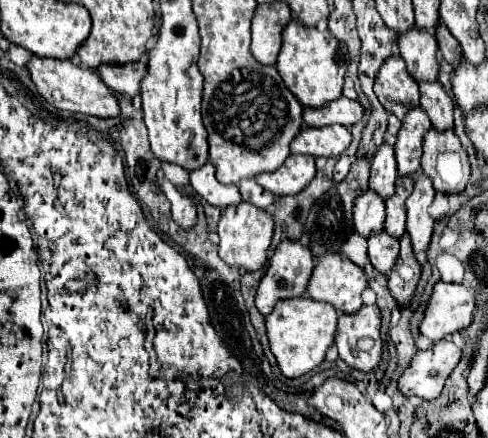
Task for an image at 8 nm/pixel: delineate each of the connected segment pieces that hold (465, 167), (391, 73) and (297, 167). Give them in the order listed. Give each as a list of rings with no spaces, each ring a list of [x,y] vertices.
[[[429,129],[423,137],[423,159],[421,159],[421,169],[429,179],[433,181],[435,191],[443,193],[461,193],[469,181],[469,159],[467,153],[455,135],[453,129],[447,131],[437,131]]]
[[[391,55],[383,61],[375,79],[375,95],[381,105],[399,119],[419,103],[419,85],[409,75],[401,57]]]
[[[289,155],[285,163],[273,173],[261,173],[255,181],[271,191],[275,197],[293,195],[305,189],[309,181],[315,177],[315,159],[309,155]]]

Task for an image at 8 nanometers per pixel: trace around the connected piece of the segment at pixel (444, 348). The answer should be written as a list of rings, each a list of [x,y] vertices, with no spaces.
[[[437,341],[427,351],[419,351],[405,373],[397,379],[397,389],[405,397],[419,397],[419,399],[437,399],[445,379],[455,369],[461,359],[461,349],[453,341]]]

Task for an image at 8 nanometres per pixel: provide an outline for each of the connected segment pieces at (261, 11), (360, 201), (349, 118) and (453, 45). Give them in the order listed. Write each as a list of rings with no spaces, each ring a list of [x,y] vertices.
[[[283,1],[259,3],[251,19],[251,53],[263,65],[275,65],[281,47],[281,31],[291,21],[291,9]]]
[[[373,189],[363,191],[361,195],[355,197],[353,221],[355,221],[355,231],[363,237],[369,237],[369,233],[383,231],[385,201],[381,197],[377,197],[377,193]]]
[[[339,97],[323,107],[303,107],[303,121],[309,127],[325,127],[325,125],[345,125],[351,127],[363,117],[363,107],[359,101],[351,101],[347,97]]]
[[[439,21],[439,25],[435,27],[435,39],[437,39],[437,45],[439,45],[439,51],[443,55],[443,59],[447,63],[451,63],[453,67],[457,67],[461,63],[461,49],[459,49],[459,43],[457,39],[449,33],[449,29],[443,25],[443,21]]]

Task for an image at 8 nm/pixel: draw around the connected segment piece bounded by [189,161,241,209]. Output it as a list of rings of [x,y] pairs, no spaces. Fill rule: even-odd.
[[[207,161],[203,167],[195,169],[189,173],[191,179],[191,187],[211,205],[215,207],[229,207],[229,205],[237,205],[241,203],[241,195],[237,185],[223,185],[217,181],[215,177],[215,165],[211,161]]]

